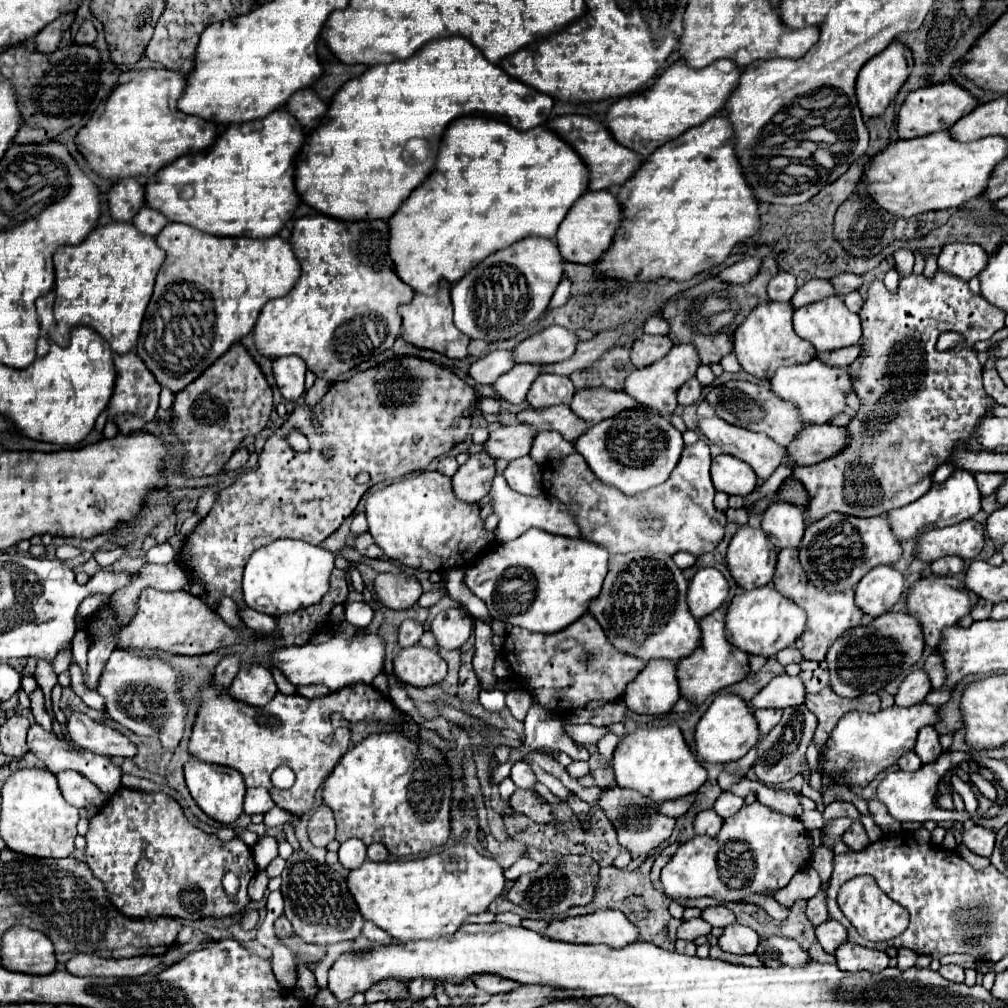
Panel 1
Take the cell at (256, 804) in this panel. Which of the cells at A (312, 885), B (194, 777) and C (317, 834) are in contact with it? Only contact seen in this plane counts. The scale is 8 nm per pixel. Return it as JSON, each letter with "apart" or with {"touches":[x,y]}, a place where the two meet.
{"A":"apart","B":{"touches":[243,799]},"C":"apart"}

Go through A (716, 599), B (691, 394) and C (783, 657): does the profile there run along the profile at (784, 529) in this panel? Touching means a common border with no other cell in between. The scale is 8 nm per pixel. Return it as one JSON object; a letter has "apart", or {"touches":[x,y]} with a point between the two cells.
{"A":"apart","B":"apart","C":"apart"}

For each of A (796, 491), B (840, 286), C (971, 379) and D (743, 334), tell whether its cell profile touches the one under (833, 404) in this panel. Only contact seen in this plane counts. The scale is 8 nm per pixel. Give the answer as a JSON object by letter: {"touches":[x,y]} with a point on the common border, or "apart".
{"A":"apart","B":"apart","C":{"touches":[850,377]},"D":{"touches":[790,365]}}

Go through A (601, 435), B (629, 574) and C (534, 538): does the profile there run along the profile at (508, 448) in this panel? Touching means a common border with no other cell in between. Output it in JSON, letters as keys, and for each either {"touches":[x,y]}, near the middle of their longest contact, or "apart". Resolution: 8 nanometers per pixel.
{"A":"apart","B":"apart","C":"apart"}

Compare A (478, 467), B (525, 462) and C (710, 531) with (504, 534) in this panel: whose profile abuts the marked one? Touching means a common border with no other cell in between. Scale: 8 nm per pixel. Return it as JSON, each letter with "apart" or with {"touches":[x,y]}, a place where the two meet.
{"A":{"touches":[492,480]},"B":{"touches":[515,490]},"C":{"touches":[565,509]}}

